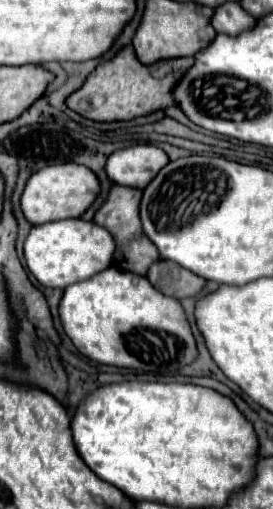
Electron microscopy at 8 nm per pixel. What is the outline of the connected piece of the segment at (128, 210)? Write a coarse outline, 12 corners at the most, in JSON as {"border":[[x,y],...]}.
{"border":[[112,185],[94,223],[116,241],[112,265],[146,275],[160,257],[144,235],[142,191]]}

